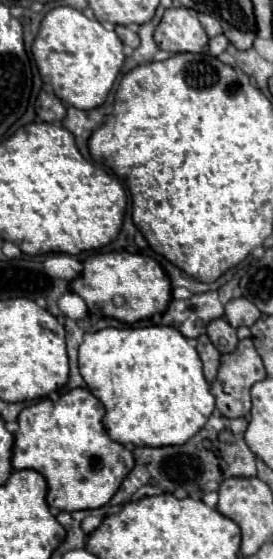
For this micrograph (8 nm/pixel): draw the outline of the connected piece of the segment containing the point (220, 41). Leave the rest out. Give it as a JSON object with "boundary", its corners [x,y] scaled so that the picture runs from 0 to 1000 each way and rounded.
{"boundary":[[[810,61],[810,64],[788,64],[788,68],[773,68],[766,72],[766,93],[780,97],[780,100],[802,100],[810,93],[824,93],[824,86],[832,86],[832,68]]]}

